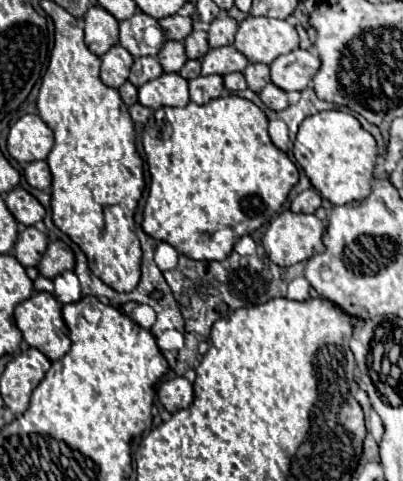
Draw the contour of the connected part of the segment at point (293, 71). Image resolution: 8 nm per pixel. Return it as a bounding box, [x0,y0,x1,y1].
[270,49,320,91]

